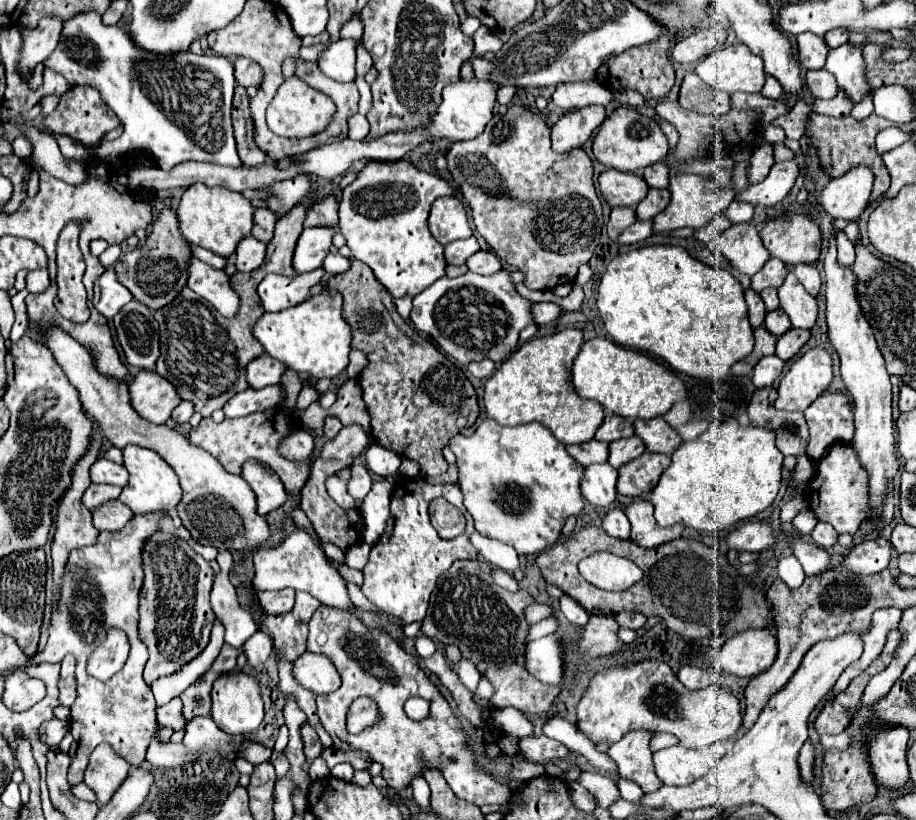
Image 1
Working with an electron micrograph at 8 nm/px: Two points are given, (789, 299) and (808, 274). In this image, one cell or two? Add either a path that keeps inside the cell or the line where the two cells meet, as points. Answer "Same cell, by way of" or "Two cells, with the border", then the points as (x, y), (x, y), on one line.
Two cells, with the border (790, 271), (800, 280), (800, 283), (802, 283), (804, 289), (806, 289), (806, 291), (810, 293), (810, 295), (817, 297)

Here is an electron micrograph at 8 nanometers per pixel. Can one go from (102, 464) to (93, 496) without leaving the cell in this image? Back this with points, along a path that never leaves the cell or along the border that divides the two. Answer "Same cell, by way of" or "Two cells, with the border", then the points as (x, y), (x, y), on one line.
Two cells, with the border (91, 484), (117, 485), (119, 486), (119, 488), (122, 488)

